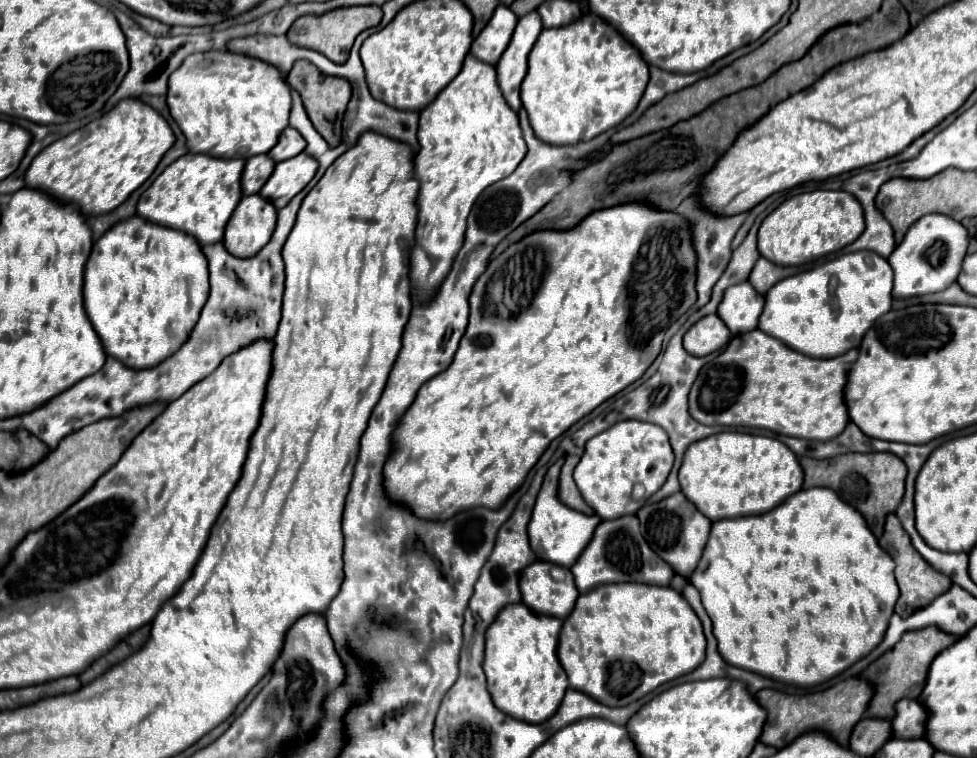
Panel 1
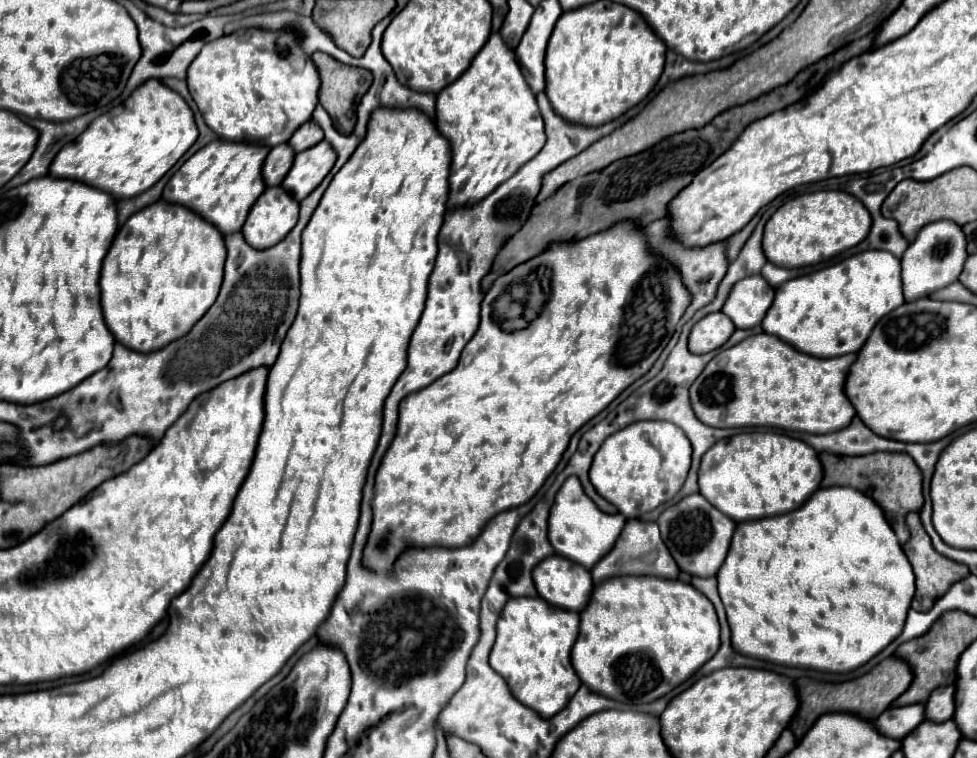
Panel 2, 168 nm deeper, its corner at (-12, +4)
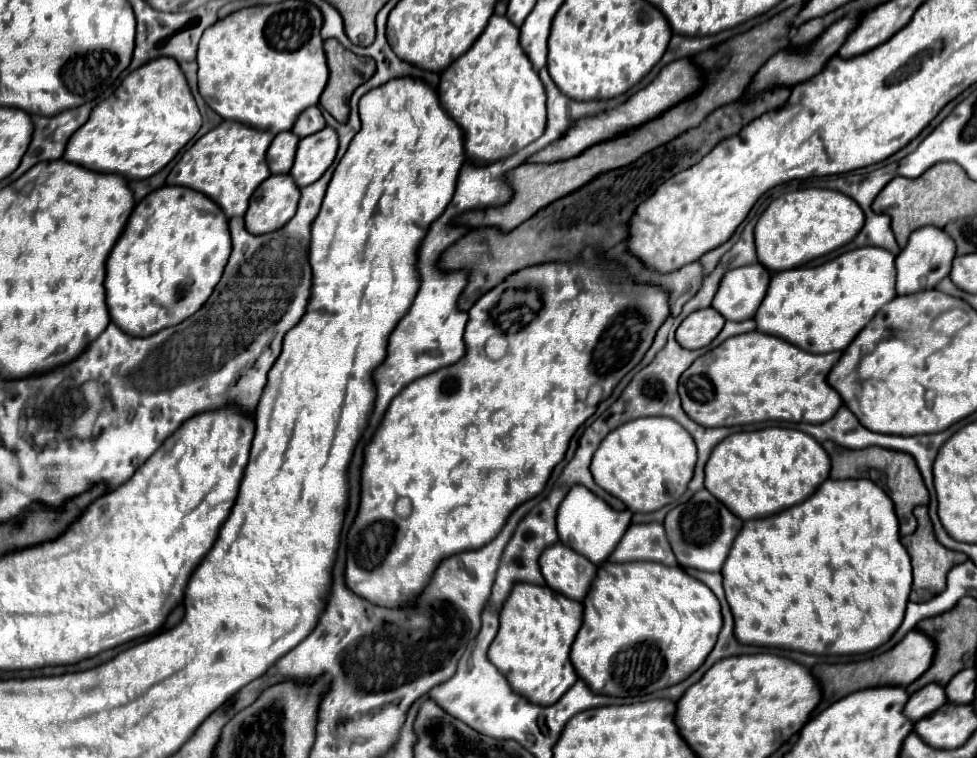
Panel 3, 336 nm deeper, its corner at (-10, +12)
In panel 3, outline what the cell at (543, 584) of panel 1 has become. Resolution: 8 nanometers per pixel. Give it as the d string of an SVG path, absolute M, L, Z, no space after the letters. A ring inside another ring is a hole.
M560 542L542 552L540 570L552 590L578 602L584 600L590 582L596 576L596 566L588 558L572 552L572 548L566 548Z

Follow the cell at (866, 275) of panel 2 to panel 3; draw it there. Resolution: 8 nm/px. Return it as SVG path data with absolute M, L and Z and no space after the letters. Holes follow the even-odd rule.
M864 246L864 248L844 252L838 258L824 262L816 268L792 268L792 270L774 274L770 280L768 294L762 300L754 320L760 332L780 336L782 340L788 340L790 344L796 344L802 350L808 350L814 354L824 354L824 352L834 352L834 350L842 352L856 338L856 334L872 320L872 316L886 302L896 298L894 286L896 286L894 256L884 248Z

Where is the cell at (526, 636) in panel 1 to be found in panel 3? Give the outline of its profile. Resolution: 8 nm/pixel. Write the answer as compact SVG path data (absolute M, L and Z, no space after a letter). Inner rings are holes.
M516 584L500 610L500 630L488 648L488 658L506 676L506 680L510 682L516 694L524 696L532 704L550 706L578 680L576 670L570 662L570 646L574 642L576 632L580 630L580 624L582 624L582 604L580 602L566 598L550 590L548 586Z

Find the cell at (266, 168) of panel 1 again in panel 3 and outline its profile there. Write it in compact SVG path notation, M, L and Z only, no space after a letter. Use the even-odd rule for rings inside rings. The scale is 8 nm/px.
M280 132L268 152L266 152L266 160L268 160L268 168L272 174L288 174L294 162L294 154L296 154L296 146L298 146L298 136L294 132Z

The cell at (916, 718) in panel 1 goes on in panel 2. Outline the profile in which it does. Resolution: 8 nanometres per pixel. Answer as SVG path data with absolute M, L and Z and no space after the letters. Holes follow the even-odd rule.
M940 686L930 694L930 700L926 702L926 718L934 722L946 722L954 716L956 704L954 704L956 686Z

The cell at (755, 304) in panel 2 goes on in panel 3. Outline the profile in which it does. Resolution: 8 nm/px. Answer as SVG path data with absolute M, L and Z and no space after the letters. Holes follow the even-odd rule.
M762 264L734 268L724 276L712 300L712 308L716 308L726 320L734 322L754 318L766 296L768 284L770 274Z

